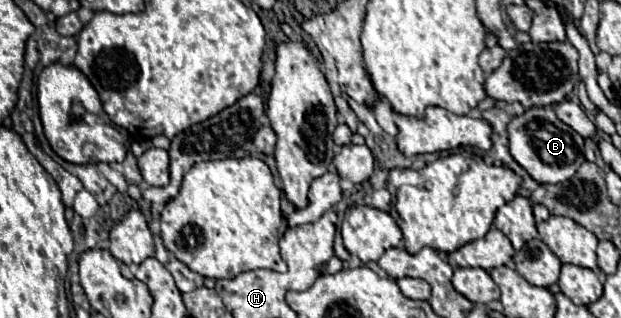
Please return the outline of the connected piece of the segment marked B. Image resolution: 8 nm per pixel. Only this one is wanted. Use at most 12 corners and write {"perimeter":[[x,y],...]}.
{"perimeter":[[552,109],[508,125],[510,153],[544,185],[584,163],[584,139]]}

